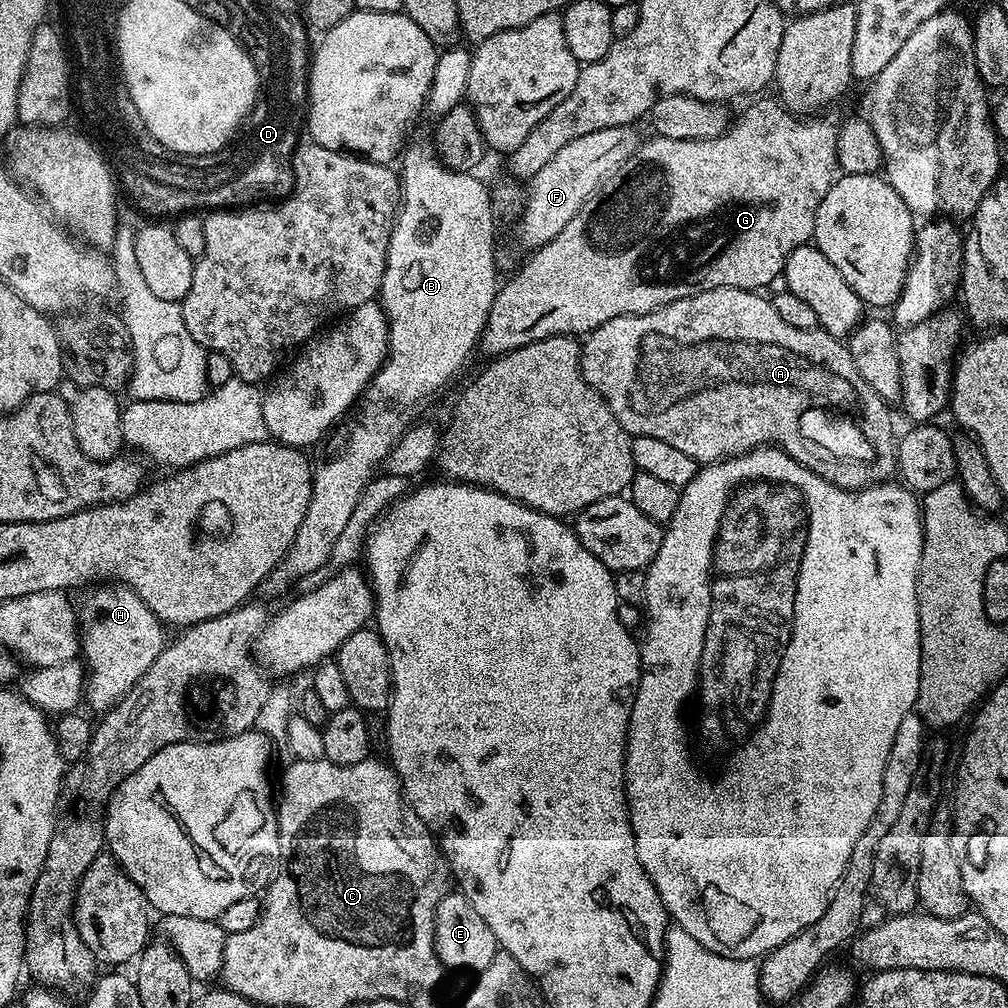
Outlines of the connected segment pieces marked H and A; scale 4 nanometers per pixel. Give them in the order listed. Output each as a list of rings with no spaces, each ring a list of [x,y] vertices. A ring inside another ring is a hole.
[[[108,582],[105,588],[96,588],[78,608],[78,648],[86,665],[86,704],[97,714],[104,714],[117,703],[153,666],[154,660],[166,645],[165,625],[142,602],[142,598],[133,588],[119,582]]]
[[[715,288],[699,292],[693,296],[687,296],[681,300],[675,300],[673,304],[667,304],[661,308],[655,308],[652,312],[638,314],[637,316],[623,316],[622,318],[610,318],[602,326],[598,326],[593,332],[587,333],[580,351],[580,369],[586,378],[586,382],[592,389],[600,395],[610,406],[614,418],[623,426],[624,431],[629,436],[649,436],[650,438],[659,438],[661,442],[667,442],[669,446],[674,446],[682,450],[682,454],[690,454],[697,465],[714,464],[718,460],[727,460],[730,456],[740,456],[743,452],[751,452],[754,448],[763,448],[765,446],[778,447],[782,449],[787,456],[800,456],[800,444],[796,444],[796,432],[800,429],[800,416],[806,410],[810,410],[808,404],[812,404],[812,384],[824,384],[824,372],[812,372],[812,360],[816,364],[828,364],[828,376],[832,376],[832,364],[840,360],[840,384],[852,384],[852,400],[860,404],[864,411],[858,415],[861,425],[868,424],[888,424],[892,416],[888,413],[889,405],[858,374],[858,366],[854,366],[854,358],[848,352],[847,343],[841,337],[831,336],[829,332],[818,327],[814,330],[797,330],[795,326],[789,326],[774,310],[771,299],[759,291],[748,291],[745,288]]]

